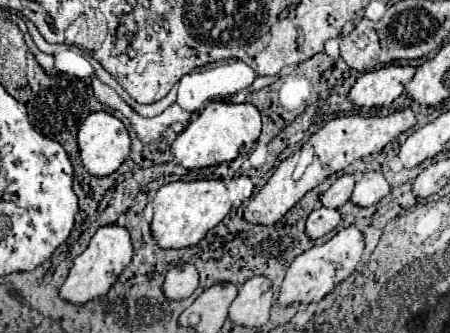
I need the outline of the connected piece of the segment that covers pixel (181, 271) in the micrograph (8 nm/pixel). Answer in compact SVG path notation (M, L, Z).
M183 264L183 266L175 266L167 272L163 292L165 292L165 296L169 296L169 300L181 300L181 298L191 296L197 286L199 286L197 268L193 264Z

